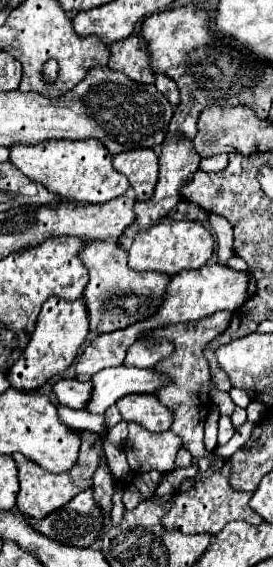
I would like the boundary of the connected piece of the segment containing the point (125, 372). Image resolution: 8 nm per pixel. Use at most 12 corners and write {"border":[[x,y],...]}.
{"border":[[106,368],[92,376],[86,410],[104,414],[128,394],[154,394],[168,376],[152,368]]}

